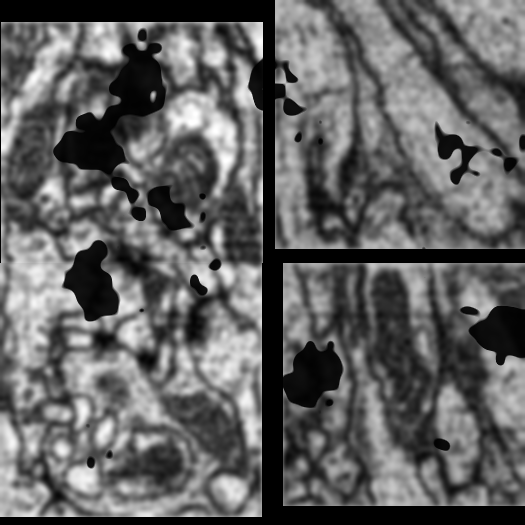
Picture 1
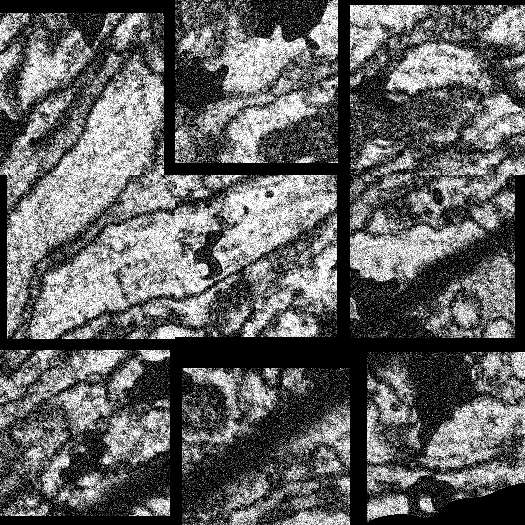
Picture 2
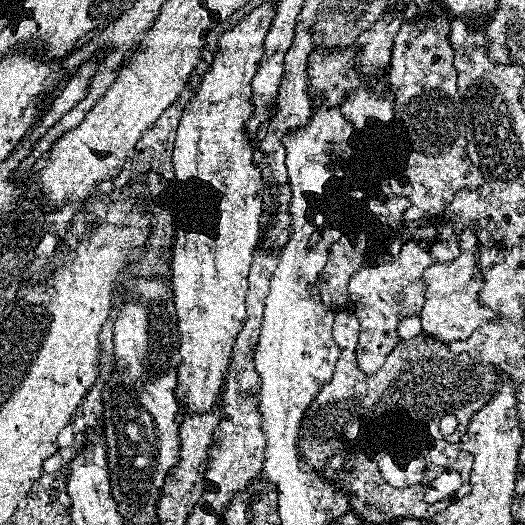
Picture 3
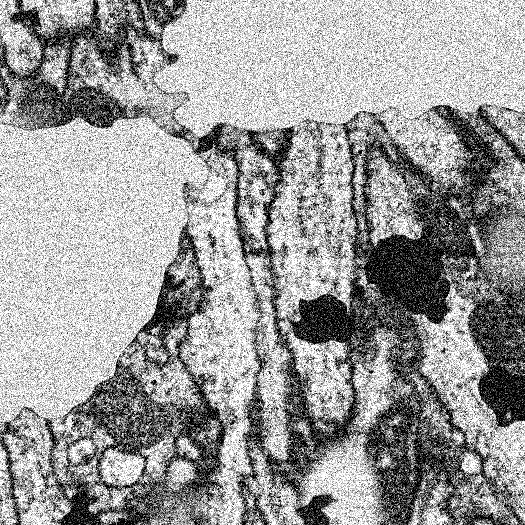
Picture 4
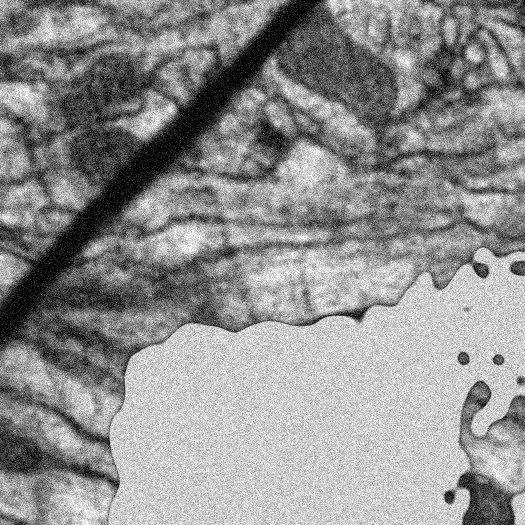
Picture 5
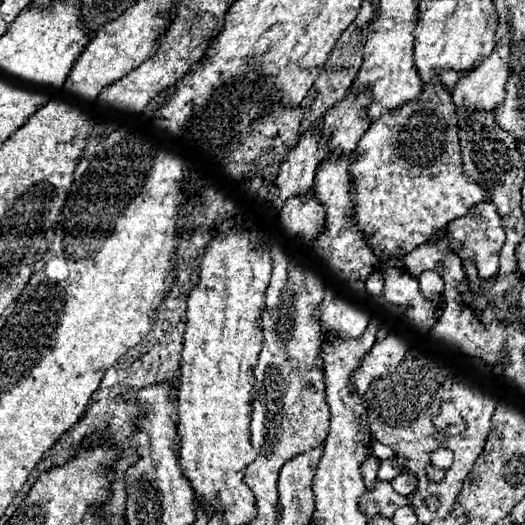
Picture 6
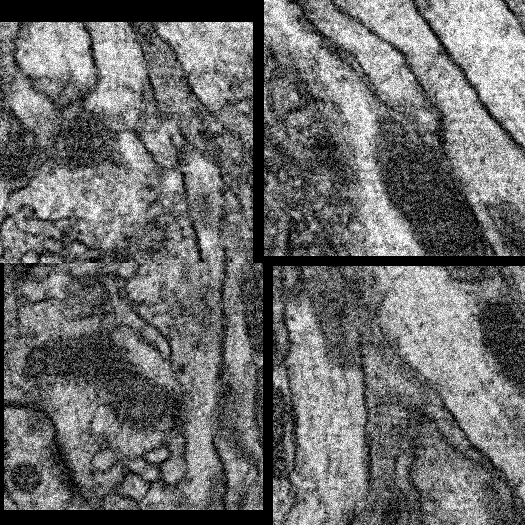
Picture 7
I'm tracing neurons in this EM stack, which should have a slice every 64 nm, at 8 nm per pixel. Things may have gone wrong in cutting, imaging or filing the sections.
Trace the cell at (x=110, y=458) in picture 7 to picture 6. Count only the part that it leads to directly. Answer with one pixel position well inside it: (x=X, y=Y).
(x=442, y=459)

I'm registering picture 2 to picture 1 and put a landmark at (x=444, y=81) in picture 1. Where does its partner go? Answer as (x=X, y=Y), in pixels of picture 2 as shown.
(x=53, y=160)

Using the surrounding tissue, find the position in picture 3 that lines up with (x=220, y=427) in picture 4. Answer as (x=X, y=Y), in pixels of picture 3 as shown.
(x=304, y=427)

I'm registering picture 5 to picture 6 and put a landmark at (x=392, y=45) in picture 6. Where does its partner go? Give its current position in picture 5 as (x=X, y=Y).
(x=26, y=206)

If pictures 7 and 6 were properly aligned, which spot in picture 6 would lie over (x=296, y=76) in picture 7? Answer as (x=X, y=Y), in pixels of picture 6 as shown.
(x=210, y=114)

